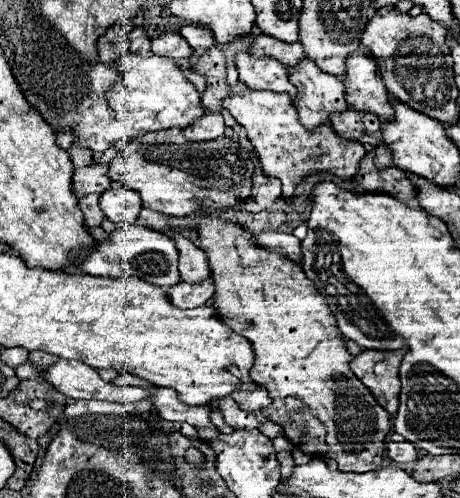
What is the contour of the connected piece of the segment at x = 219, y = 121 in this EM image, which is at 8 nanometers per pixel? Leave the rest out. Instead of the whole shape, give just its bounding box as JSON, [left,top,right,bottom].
[185,112,225,142]

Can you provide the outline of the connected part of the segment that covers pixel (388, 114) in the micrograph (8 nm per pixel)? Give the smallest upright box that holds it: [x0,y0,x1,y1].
[343,48,393,122]

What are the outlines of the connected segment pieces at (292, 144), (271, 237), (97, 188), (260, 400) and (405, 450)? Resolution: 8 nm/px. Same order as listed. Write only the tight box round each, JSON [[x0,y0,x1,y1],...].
[[223,92,365,200],[253,232,301,262],[73,164,111,198],[231,388,271,412],[387,442,417,466]]

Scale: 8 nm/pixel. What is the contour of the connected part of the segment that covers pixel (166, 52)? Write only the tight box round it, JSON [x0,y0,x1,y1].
[153,32,193,60]

